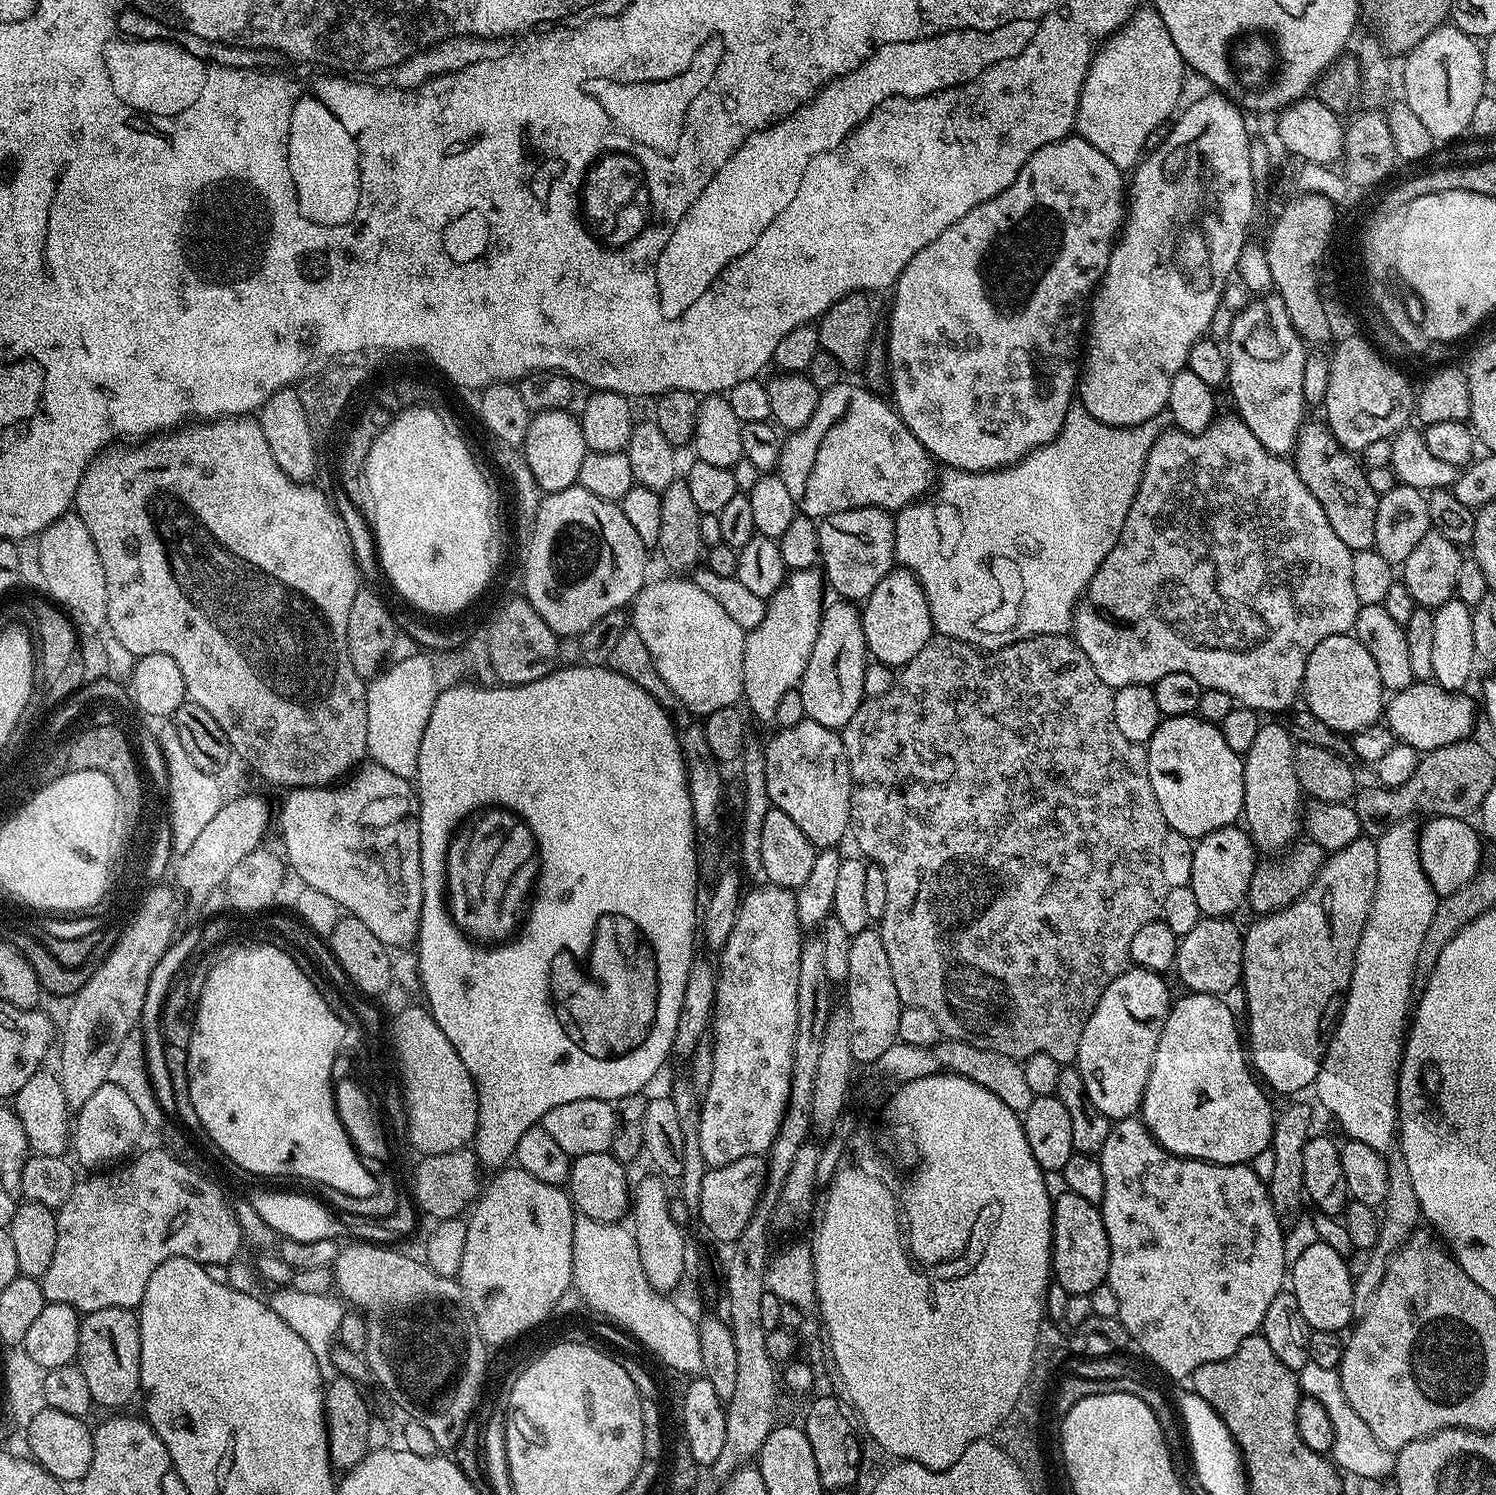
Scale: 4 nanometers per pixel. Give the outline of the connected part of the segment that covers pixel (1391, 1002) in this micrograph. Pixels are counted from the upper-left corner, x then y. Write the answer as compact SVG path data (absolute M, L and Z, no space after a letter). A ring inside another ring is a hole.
M1411 819L1398 822L1376 840L1376 897L1360 935L1348 995L1314 1085L1319 1107L1340 1123L1343 1135L1382 1153L1393 1147L1398 1136L1396 1084L1404 1055L1406 1021L1414 1004L1412 979L1422 938L1430 930L1430 918L1434 918L1438 903L1422 870L1418 828L1412 824Z

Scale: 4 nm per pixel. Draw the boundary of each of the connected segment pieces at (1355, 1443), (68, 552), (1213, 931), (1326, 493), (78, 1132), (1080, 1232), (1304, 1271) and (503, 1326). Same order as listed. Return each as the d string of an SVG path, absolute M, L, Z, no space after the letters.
M1309 1361L1307 1366L1299 1371L1301 1391L1326 1407L1326 1412L1330 1415L1330 1422L1334 1425L1335 1442L1332 1447L1331 1457L1333 1463L1343 1472L1346 1471L1357 1479L1383 1479L1391 1477L1395 1473L1396 1457L1393 1451L1382 1447L1374 1434L1370 1431L1370 1426L1355 1413L1350 1402L1346 1400L1345 1391L1342 1390L1340 1373L1337 1369L1321 1368Z
M69 514L63 520L51 524L38 537L40 543L40 576L44 579L44 588L49 592L51 599L70 617L73 625L84 634L100 634L105 631L108 623L108 599L106 598L106 582L103 578L96 580L92 576L64 576L59 580L59 572L94 572L102 573L102 562L98 558L98 550L94 546L94 538L90 538L90 530L86 530L86 522L75 514Z
M1202 918L1190 934L1179 937L1174 973L1188 992L1201 992L1223 997L1239 985L1244 970L1244 938L1242 928L1232 918Z
M1305 422L1300 426L1294 453L1296 472L1306 490L1318 498L1330 526L1334 526L1334 534L1346 542L1352 553L1367 552L1374 545L1378 497L1374 490L1370 490L1370 482L1361 461L1336 441L1327 423L1319 423Z
M109 1082L98 1086L93 1096L75 1113L70 1144L73 1149L76 1147L76 1156L82 1163L104 1164L126 1155L145 1132L144 1119L138 1114L134 1101L126 1095L126 1090L118 1090L118 1086Z
M1067 1190L1055 1197L1052 1206L1052 1266L1055 1283L1061 1284L1073 1296L1086 1296L1108 1278L1110 1242L1102 1222L1099 1207L1086 1198Z
M1313 1242L1300 1252L1300 1257L1290 1264L1290 1291L1298 1298L1298 1310L1306 1318L1309 1329L1339 1333L1353 1323L1351 1310L1353 1273L1348 1273L1349 1261L1330 1246Z
M508 1166L497 1171L492 1181L483 1185L466 1223L466 1250L462 1250L460 1287L466 1287L468 1298L476 1310L480 1328L488 1340L504 1340L520 1332L544 1316L557 1297L566 1297L572 1288L572 1243L577 1213L572 1207L572 1197L563 1187L547 1184L534 1174L526 1174L519 1166Z

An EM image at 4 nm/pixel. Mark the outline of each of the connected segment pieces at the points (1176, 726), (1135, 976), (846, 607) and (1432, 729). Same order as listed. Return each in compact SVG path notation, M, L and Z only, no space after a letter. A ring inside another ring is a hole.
M1195 714L1169 716L1161 719L1146 747L1150 786L1171 831L1199 838L1209 836L1219 828L1235 825L1241 819L1244 810L1244 761L1241 753L1226 746L1226 738L1222 738L1217 725L1206 722Z
M1129 967L1118 978L1114 978L1110 986L1106 986L1094 1014L1090 1014L1086 1022L1086 1030L1082 1030L1082 1042L1078 1046L1074 1064L1082 1074L1082 1082L1086 1082L1086 1094L1090 1094L1090 1102L1094 1102L1094 1106L1098 1106L1098 1110L1109 1121L1126 1120L1135 1117L1140 1111L1146 1082L1150 1078L1150 1066L1154 1062L1154 1050L1158 1050L1158 1038L1164 1029L1170 1007L1168 984L1164 979L1159 972Z
M852 602L836 603L840 604L829 603L820 613L818 638L814 642L814 650L810 650L810 662L806 662L806 670L802 674L798 690L802 694L802 706L807 719L833 730L843 730L866 699L862 690L862 678L866 674L866 666L870 662L870 653L864 637L861 609Z
M1413 682L1410 687L1395 693L1386 704L1386 727L1395 739L1409 744L1421 754L1469 739L1476 724L1476 708L1468 694L1445 692L1435 682Z

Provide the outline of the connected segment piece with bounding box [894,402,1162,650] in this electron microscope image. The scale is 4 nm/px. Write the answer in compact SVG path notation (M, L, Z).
M1076 402L1068 409L1064 425L1060 433L1050 443L1036 448L1017 464L1002 468L995 472L960 472L957 468L948 468L939 473L936 497L932 504L913 502L895 513L896 522L896 560L899 567L908 569L916 576L917 582L928 599L933 629L939 635L961 640L981 650L995 650L1027 640L1029 636L1063 636L1073 627L1074 613L1088 591L1088 583L1094 578L1098 566L1114 550L1118 538L1122 534L1122 526L1126 522L1126 514L1130 514L1130 506L1136 497L1140 479L1144 474L1146 460L1152 447L1162 433L1159 419L1147 420L1132 428L1111 428L1108 424L1098 422L1084 409L1084 405Z

